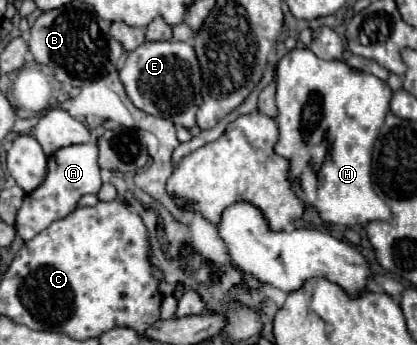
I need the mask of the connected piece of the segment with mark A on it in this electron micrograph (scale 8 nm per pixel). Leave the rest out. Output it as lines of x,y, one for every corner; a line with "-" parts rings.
96,143
84,145
68,145
58,149
48,157
48,175
40,187
24,197
22,207
16,217
16,231
24,241
30,241
42,229
46,229
52,221
66,217
72,213
84,193
98,193
102,187
100,167
98,167
98,147

